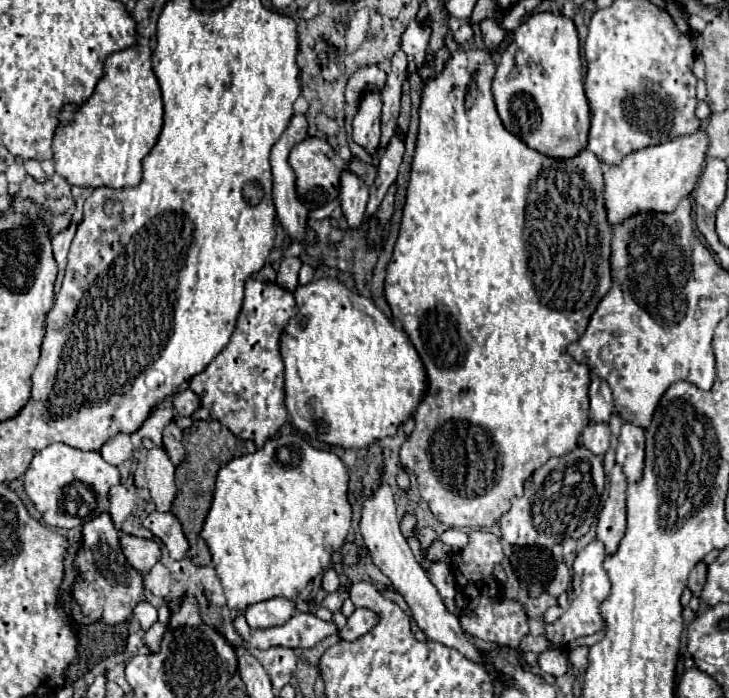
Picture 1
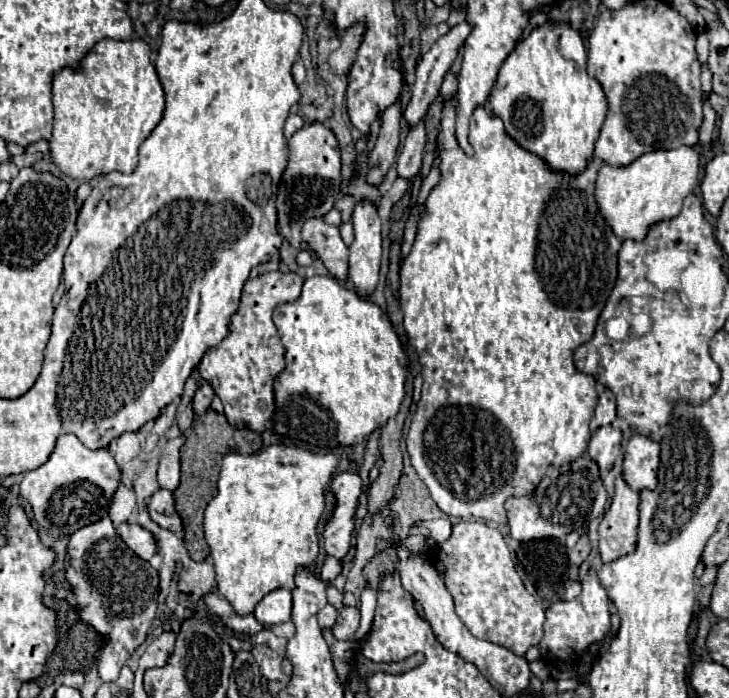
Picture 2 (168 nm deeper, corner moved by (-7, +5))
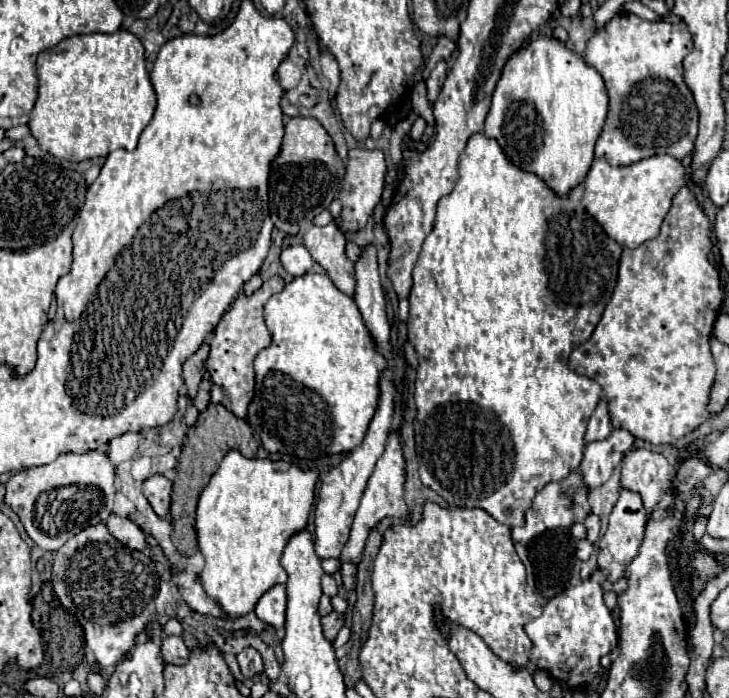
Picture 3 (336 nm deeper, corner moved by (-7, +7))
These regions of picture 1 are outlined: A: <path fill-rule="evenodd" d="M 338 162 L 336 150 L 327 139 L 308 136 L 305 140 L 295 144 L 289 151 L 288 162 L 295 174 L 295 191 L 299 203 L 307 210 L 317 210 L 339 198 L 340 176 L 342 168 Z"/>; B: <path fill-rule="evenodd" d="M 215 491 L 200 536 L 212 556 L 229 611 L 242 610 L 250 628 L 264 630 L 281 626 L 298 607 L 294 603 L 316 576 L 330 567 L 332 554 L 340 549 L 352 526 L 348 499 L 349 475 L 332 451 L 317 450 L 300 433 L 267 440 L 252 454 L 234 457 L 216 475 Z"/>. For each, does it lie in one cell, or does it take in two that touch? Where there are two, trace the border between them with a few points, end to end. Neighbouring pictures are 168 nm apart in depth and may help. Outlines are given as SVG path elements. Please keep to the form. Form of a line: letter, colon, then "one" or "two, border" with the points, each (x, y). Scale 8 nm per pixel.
A: one
B: two, border (293, 601), (282, 596), (271, 597), (257, 601), (243, 610)

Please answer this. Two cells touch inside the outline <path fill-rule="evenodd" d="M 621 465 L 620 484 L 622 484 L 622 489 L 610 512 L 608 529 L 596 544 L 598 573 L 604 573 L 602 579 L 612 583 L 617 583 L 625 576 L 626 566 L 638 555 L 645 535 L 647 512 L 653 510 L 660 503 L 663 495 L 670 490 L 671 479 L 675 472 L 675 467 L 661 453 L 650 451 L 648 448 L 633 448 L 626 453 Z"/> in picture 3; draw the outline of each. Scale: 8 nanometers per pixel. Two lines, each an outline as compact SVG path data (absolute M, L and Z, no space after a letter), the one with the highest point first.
M633 448L626 453L621 465L622 488L638 493L645 511L650 512L670 490L675 467L661 453L648 448Z
M622 488L609 517L608 529L596 544L597 569L598 573L604 573L604 577L602 577L604 581L617 583L619 579L625 576L626 566L638 555L645 535L647 512L638 493Z

